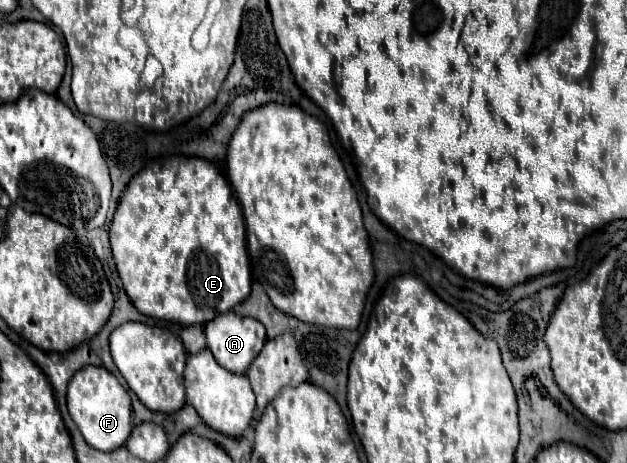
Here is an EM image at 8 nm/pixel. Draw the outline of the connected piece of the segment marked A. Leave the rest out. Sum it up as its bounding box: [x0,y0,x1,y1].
[204,312,266,374]

